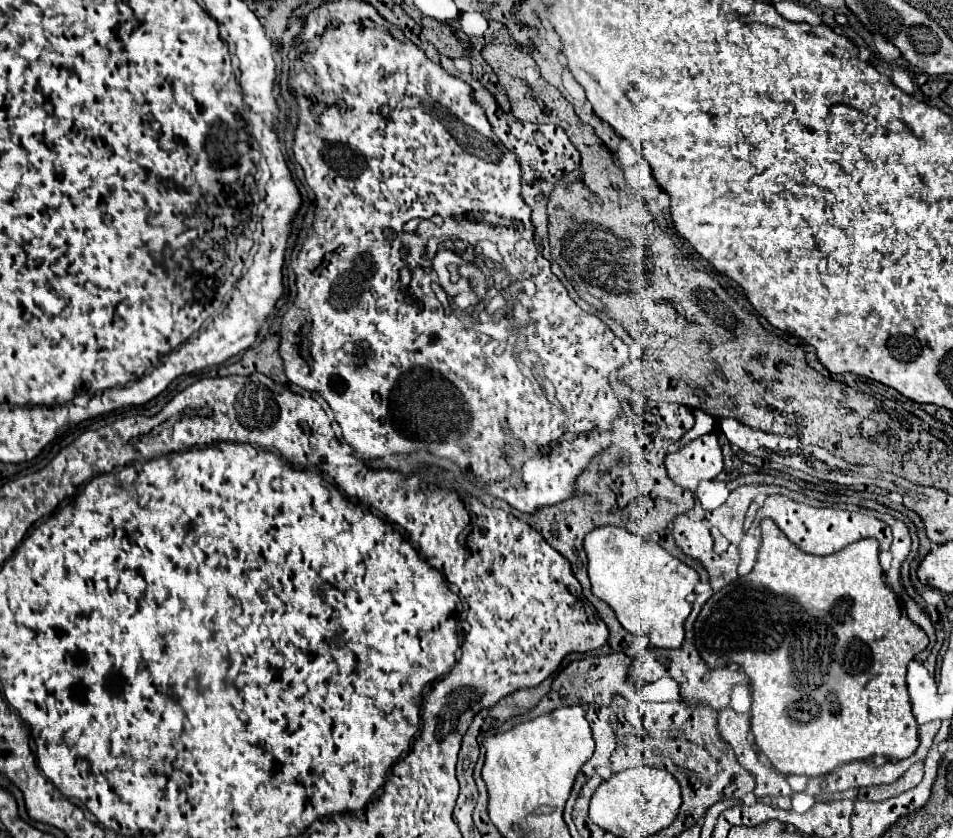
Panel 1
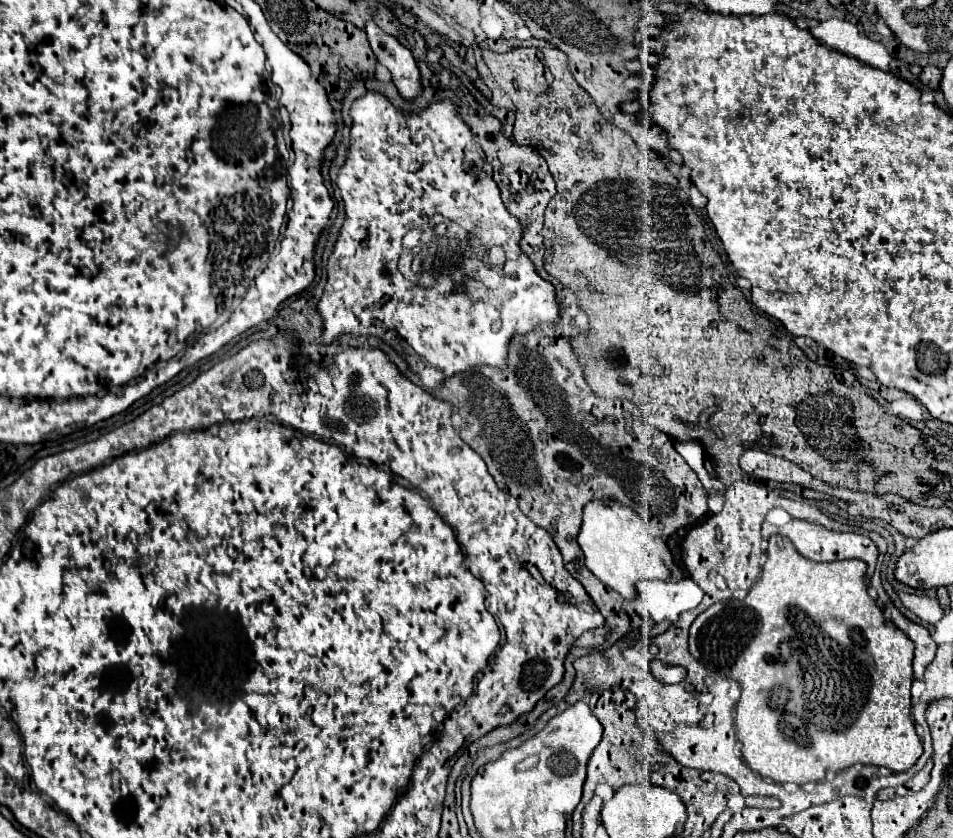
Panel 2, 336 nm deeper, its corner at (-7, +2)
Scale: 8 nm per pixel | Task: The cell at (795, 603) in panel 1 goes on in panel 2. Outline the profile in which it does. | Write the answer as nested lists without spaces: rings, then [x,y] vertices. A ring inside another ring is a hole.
[[[774,534],[768,540],[766,550],[766,564],[762,566],[762,574],[748,592],[744,600],[726,600],[710,606],[706,612],[702,612],[690,626],[690,654],[708,670],[722,674],[726,678],[732,678],[742,688],[742,698],[736,704],[736,726],[738,726],[738,740],[742,742],[742,754],[746,758],[746,764],[760,776],[770,778],[778,784],[794,782],[794,784],[806,784],[806,782],[820,782],[826,780],[828,774],[834,774],[838,770],[844,770],[854,764],[874,764],[874,766],[886,766],[894,772],[904,772],[916,764],[916,760],[922,756],[922,740],[916,734],[916,724],[910,716],[910,686],[914,680],[912,674],[912,656],[914,656],[914,644],[908,640],[900,628],[886,622],[882,608],[876,606],[876,600],[868,594],[866,584],[866,570],[868,564],[864,560],[852,558],[842,562],[810,562],[808,558],[800,556],[792,544],[788,544],[786,536]]]

